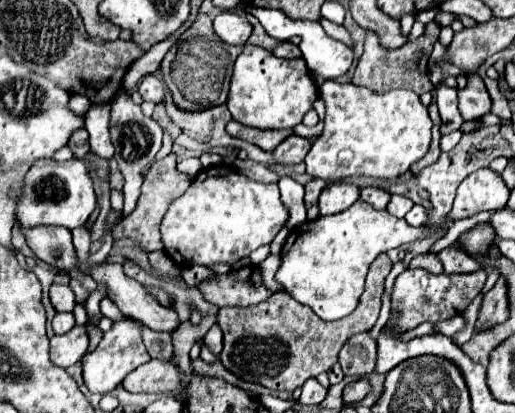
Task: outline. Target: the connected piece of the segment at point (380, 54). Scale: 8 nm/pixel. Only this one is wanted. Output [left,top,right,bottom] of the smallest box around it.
[351,22,439,94]

